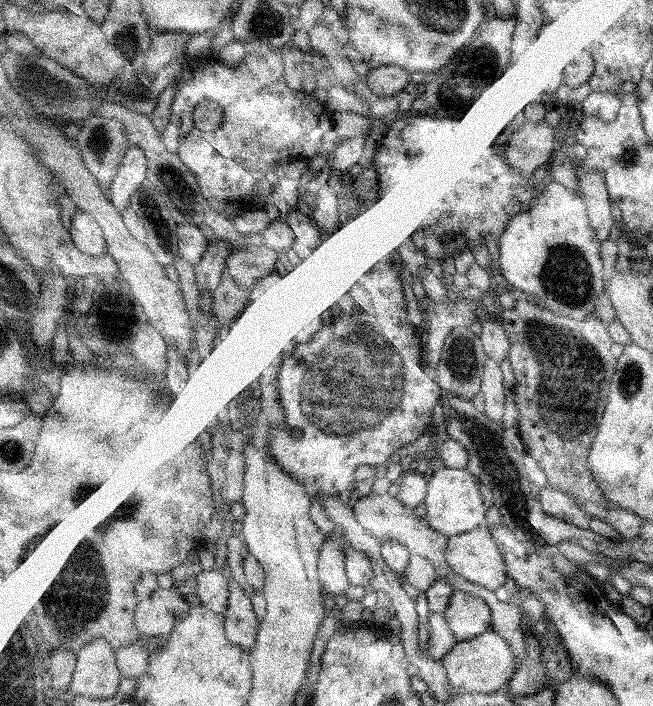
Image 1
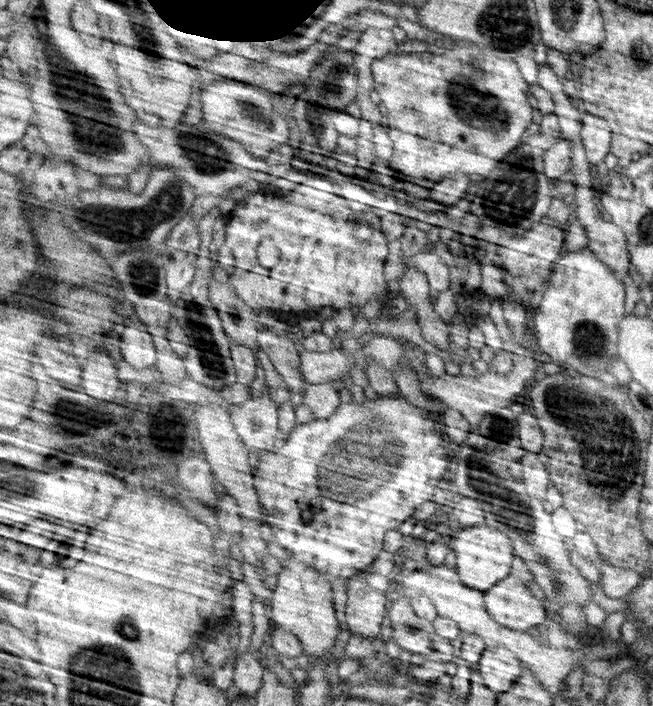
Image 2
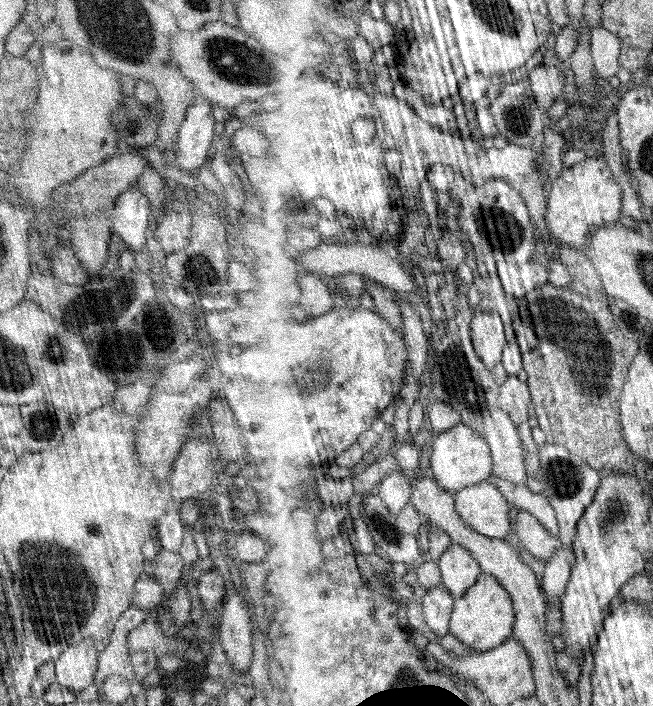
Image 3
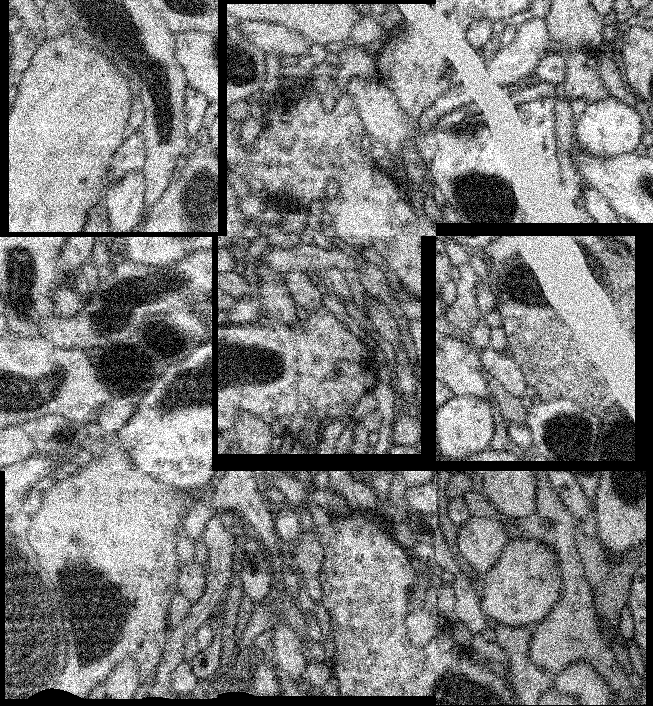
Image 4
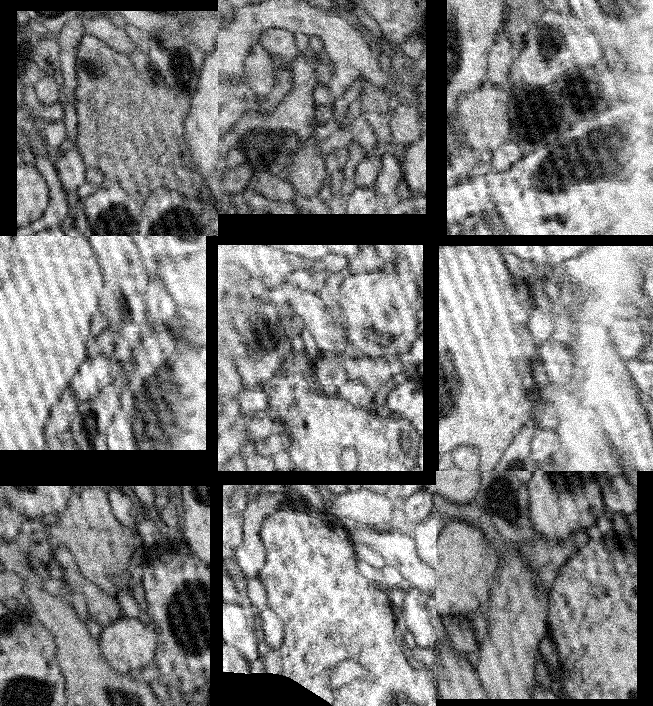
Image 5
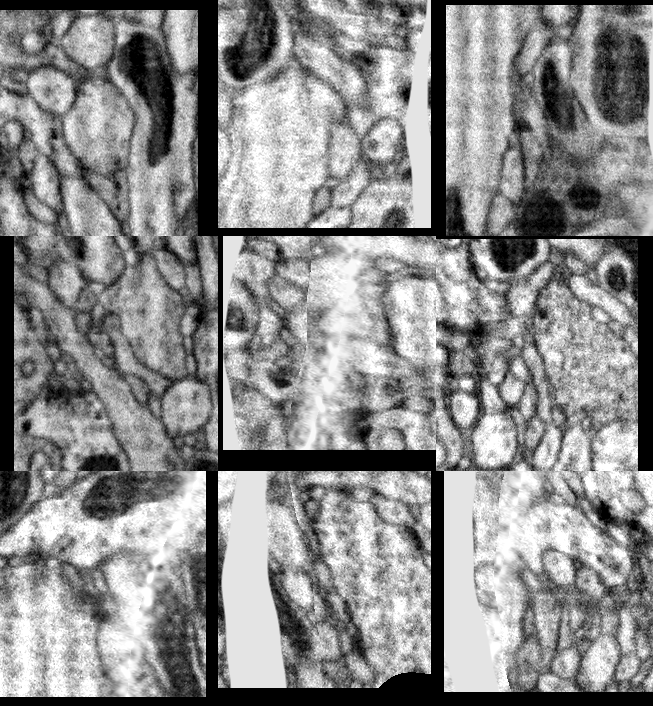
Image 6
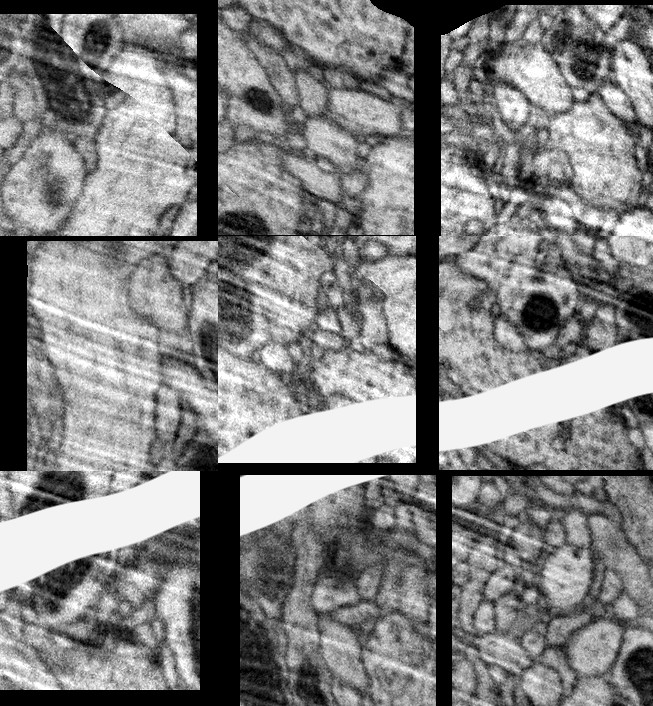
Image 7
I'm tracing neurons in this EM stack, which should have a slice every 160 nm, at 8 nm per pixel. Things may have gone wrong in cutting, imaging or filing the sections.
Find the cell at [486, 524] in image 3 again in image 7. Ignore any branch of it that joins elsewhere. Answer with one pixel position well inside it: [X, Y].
[592, 651]

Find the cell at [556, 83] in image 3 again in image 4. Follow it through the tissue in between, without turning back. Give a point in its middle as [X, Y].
[519, 59]

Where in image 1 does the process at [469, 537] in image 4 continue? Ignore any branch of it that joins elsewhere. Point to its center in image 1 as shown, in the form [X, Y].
[469, 615]

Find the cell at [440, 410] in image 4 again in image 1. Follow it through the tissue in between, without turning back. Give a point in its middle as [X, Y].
[455, 505]

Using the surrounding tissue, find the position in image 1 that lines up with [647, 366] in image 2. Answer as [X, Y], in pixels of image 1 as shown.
[616, 298]

